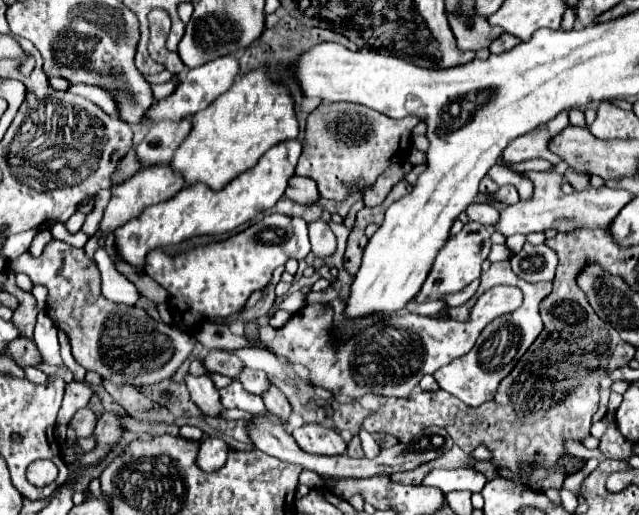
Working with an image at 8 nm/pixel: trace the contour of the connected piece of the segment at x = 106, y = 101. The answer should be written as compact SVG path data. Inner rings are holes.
M75 83L71 89L73 89L73 93L85 95L89 101L93 101L95 105L99 105L107 115L115 115L115 113L117 113L117 103L115 103L115 99L113 99L111 93L105 91L103 87L85 85L85 83Z

